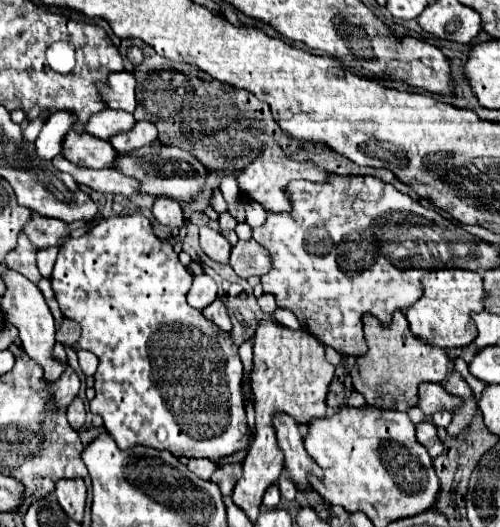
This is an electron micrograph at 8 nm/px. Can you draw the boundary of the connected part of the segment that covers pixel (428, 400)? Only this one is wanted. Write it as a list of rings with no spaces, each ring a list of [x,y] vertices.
[[[423,383],[423,385],[419,385],[419,401],[417,401],[417,407],[427,417],[431,417],[433,413],[443,411],[443,409],[451,411],[451,407],[459,407],[459,405],[461,405],[461,399],[449,395],[443,389],[443,385],[439,385],[439,383]]]

